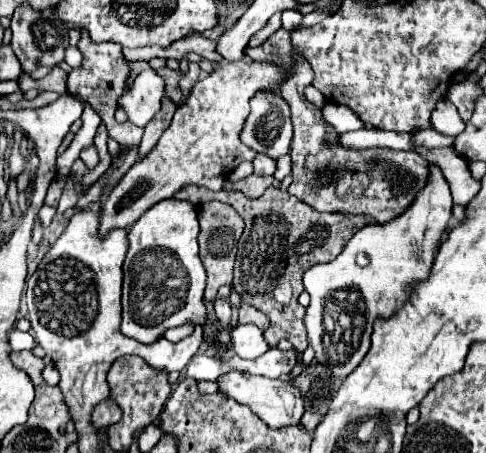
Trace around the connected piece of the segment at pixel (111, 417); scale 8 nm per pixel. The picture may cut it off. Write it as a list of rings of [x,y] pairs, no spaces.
[[[106,399],[106,401],[100,401],[96,407],[94,407],[94,413],[92,413],[92,425],[94,427],[110,427],[114,423],[118,423],[122,419],[122,411],[120,407],[112,401],[112,399]]]

